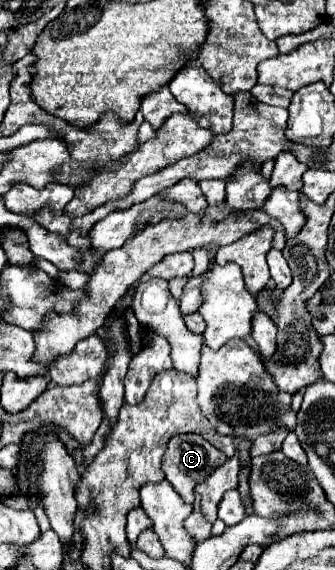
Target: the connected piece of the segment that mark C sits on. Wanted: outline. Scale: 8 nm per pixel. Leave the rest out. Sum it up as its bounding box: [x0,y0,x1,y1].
[163,434,227,502]

